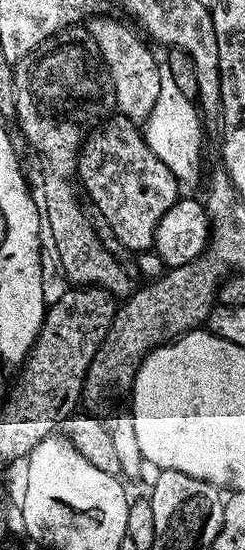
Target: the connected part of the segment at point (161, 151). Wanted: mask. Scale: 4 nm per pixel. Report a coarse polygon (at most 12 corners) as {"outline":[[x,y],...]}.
{"outline":[[164,93],[145,120],[149,148],[179,192],[200,189],[203,126],[192,99]]}

